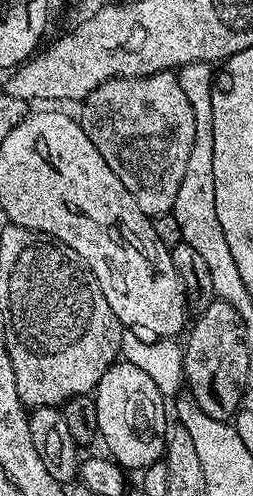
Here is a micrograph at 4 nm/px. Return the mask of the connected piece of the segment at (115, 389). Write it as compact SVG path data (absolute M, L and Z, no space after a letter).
M125 362L111 364L104 378L100 378L92 397L98 419L97 435L101 442L106 443L105 451L114 463L124 470L145 470L163 459L168 431L168 404L160 390L156 390L156 382L152 382L144 370Z

